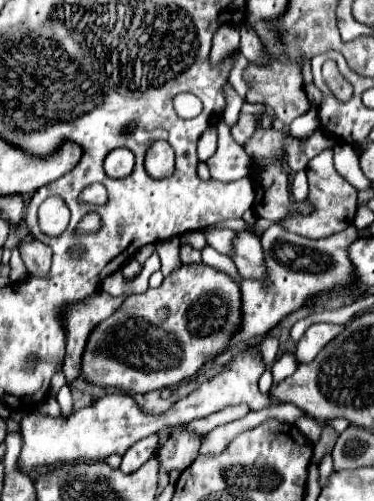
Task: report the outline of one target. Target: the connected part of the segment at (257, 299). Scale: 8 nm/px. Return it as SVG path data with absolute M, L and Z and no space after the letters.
M270 225L260 241L264 249L264 261L268 269L268 277L264 281L242 281L242 329L234 335L230 347L238 343L246 343L248 339L266 335L272 327L276 327L286 315L302 309L306 299L314 295L328 293L330 289L350 287L354 279L354 265L346 255L348 245L358 239L358 231L354 225L346 227L340 233L334 233L324 239L308 239L296 233L282 229L280 225Z

